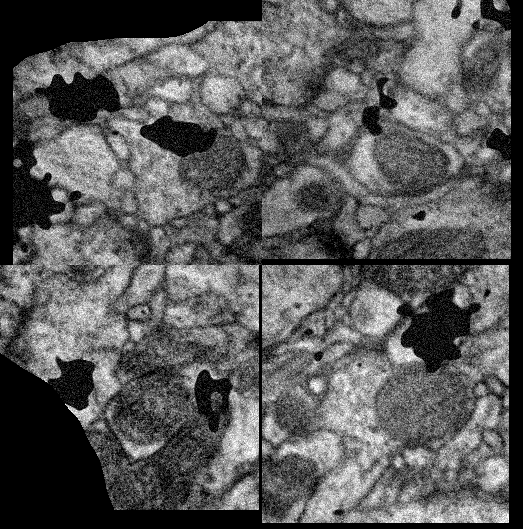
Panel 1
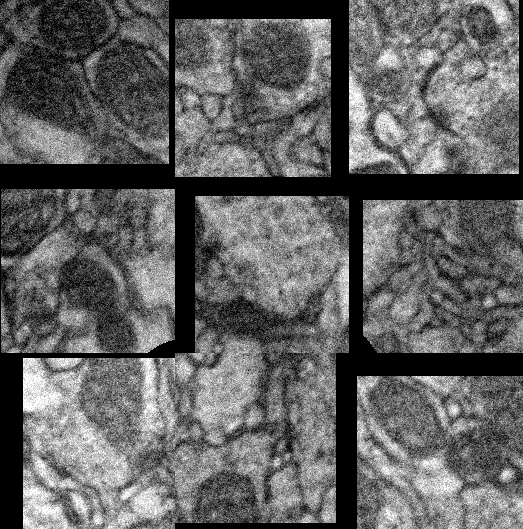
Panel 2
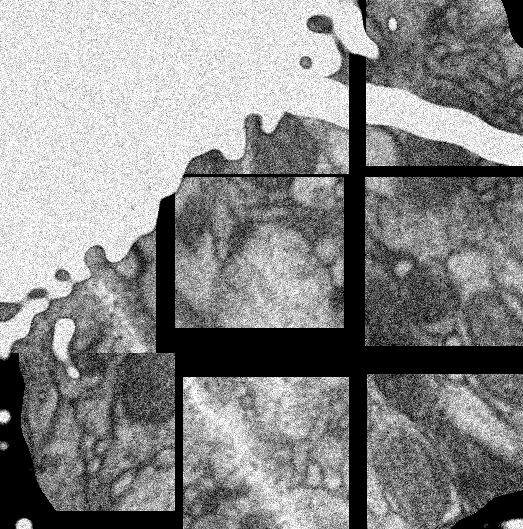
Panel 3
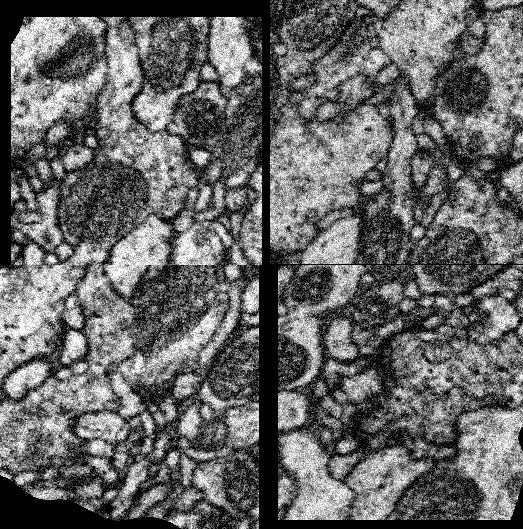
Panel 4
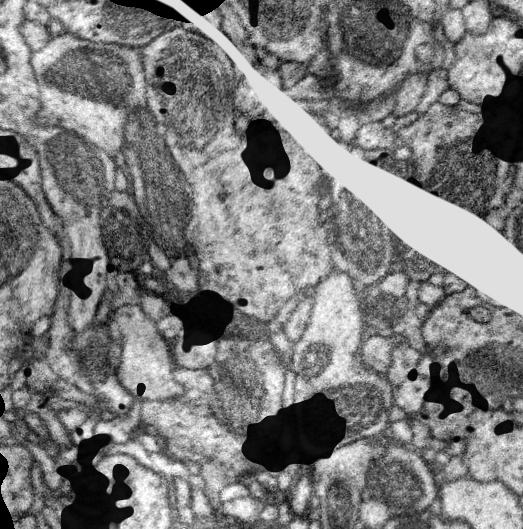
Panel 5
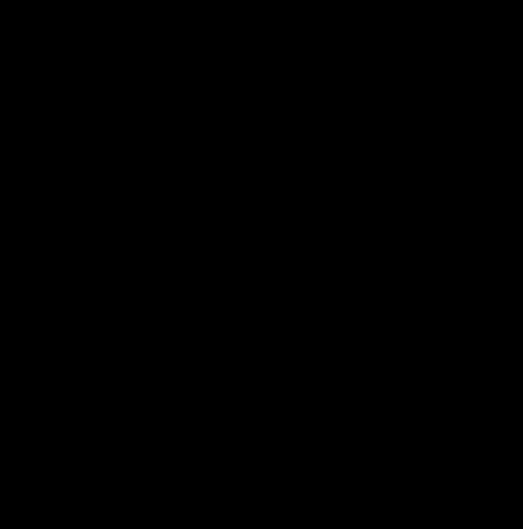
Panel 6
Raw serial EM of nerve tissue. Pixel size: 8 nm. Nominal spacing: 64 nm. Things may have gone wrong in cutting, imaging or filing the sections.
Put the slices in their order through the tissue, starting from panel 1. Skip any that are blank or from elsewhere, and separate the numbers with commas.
1, 4, 3, 2, 5

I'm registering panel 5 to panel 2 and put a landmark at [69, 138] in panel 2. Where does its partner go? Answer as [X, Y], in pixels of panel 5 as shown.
[112, 120]

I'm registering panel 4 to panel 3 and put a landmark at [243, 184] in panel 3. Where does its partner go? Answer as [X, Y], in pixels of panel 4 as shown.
[225, 287]

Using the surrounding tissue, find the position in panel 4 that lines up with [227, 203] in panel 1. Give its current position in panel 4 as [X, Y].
[416, 238]

